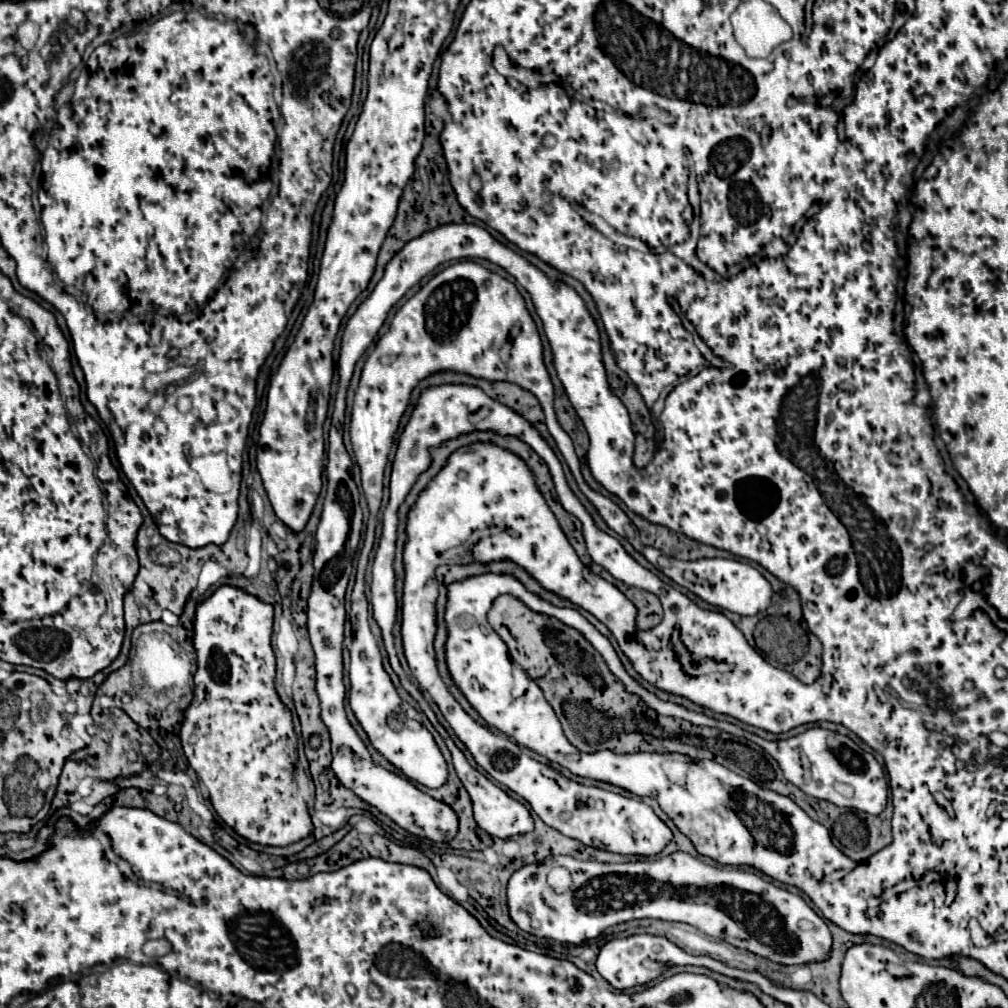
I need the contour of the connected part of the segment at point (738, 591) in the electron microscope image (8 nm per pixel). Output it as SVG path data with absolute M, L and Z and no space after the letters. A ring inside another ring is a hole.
M721 557L702 558L697 561L675 561L673 559L673 567L663 569L663 571L669 579L677 581L677 585L687 587L691 593L695 593L709 605L727 609L737 615L757 615L765 611L771 603L771 585L755 567L743 560ZM683 571L691 571L693 581L687 581L683 577Z

